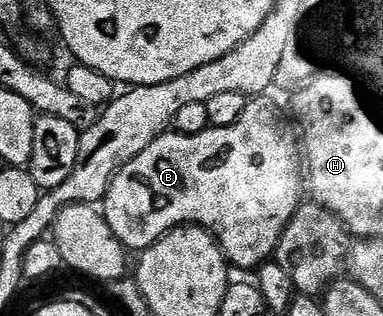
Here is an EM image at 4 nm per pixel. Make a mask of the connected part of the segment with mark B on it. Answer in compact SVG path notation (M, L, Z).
M252 96L244 104L243 110L235 121L230 123L215 123L201 130L199 133L164 131L152 139L135 157L120 165L118 171L112 175L111 182L102 197L101 212L103 218L107 220L107 226L113 231L113 235L117 235L117 239L123 245L124 249L128 251L142 251L150 247L153 242L158 241L164 233L167 233L173 228L181 225L198 225L200 229L206 229L218 241L224 258L234 268L236 265L239 269L252 268L251 270L254 270L264 260L265 254L263 254L263 248L267 244L270 246L278 238L285 224L284 218L296 208L297 202L300 200L298 197L299 193L301 197L301 165L297 160L296 146L293 144L292 138L290 141L287 138L286 131L279 126L279 117L275 114L274 107L265 98L254 97Z

